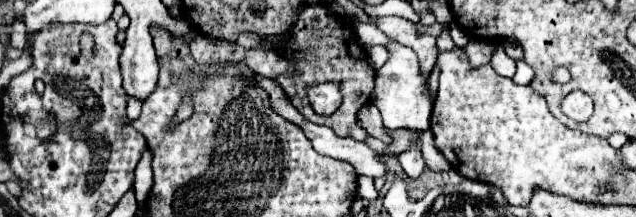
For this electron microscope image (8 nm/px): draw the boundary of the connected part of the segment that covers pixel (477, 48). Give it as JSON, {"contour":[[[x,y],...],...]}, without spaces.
{"contour":[[[472,40],[464,50],[470,58],[470,64],[472,66],[484,66],[484,64],[490,64],[490,58],[496,50],[496,42],[482,42],[482,40]]]}

